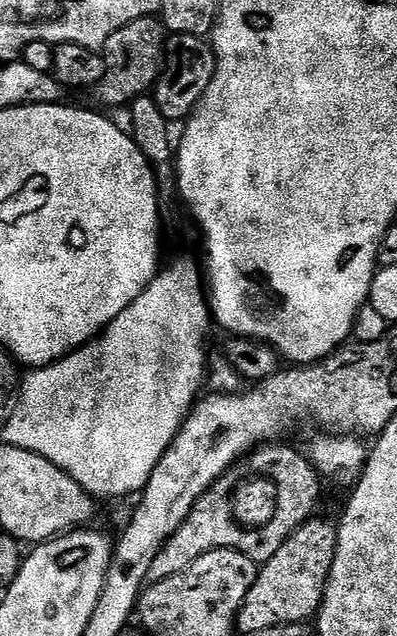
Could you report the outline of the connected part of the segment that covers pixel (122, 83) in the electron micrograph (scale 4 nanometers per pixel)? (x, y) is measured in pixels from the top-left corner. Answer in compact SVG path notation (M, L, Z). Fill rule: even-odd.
M157 16L132 19L128 27L120 27L120 31L114 32L100 51L106 64L106 74L102 82L94 86L92 96L102 105L123 107L147 96L158 82L167 36L168 30Z

